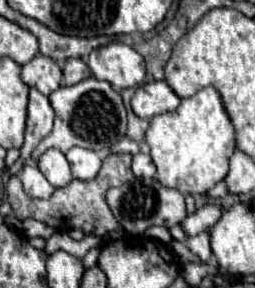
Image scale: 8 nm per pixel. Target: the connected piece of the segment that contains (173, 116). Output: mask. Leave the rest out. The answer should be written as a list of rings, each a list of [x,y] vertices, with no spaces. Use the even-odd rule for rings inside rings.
[[[208,86],[184,98],[174,112],[154,116],[146,132],[146,142],[162,186],[176,188],[182,194],[202,194],[212,190],[214,184],[228,174],[228,162],[236,150],[236,130],[220,92]]]

